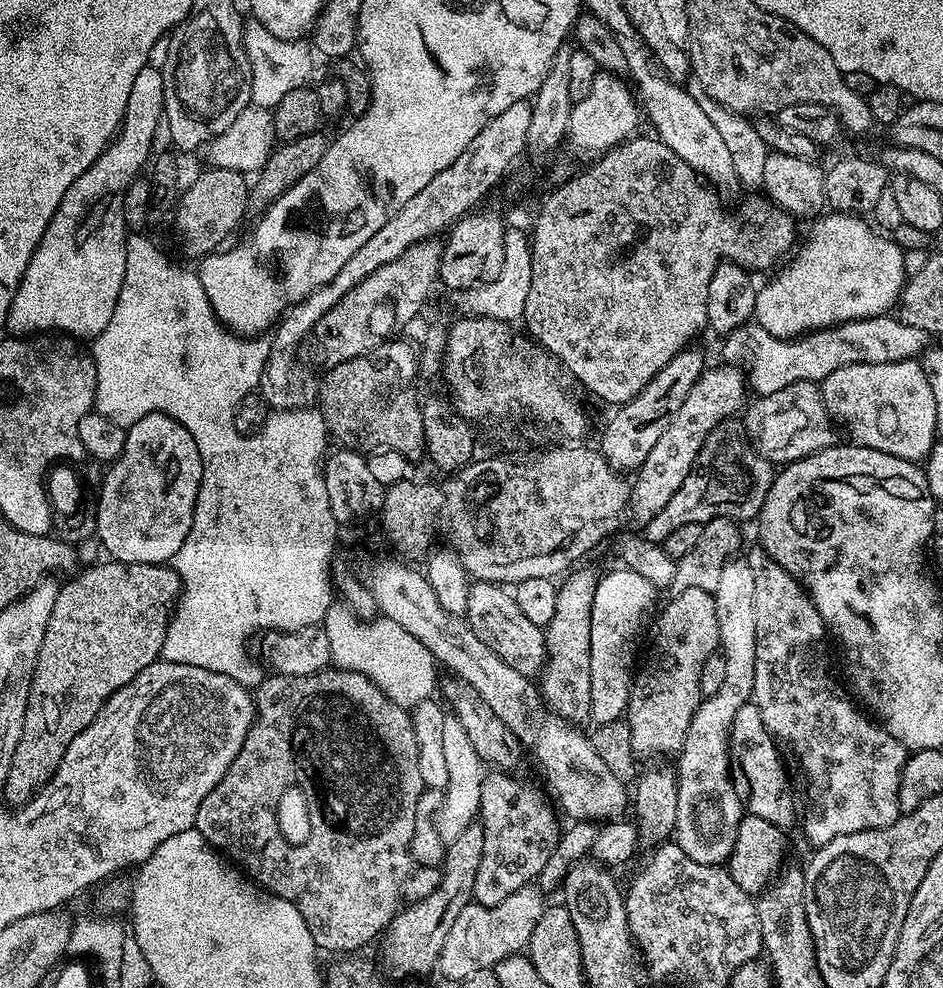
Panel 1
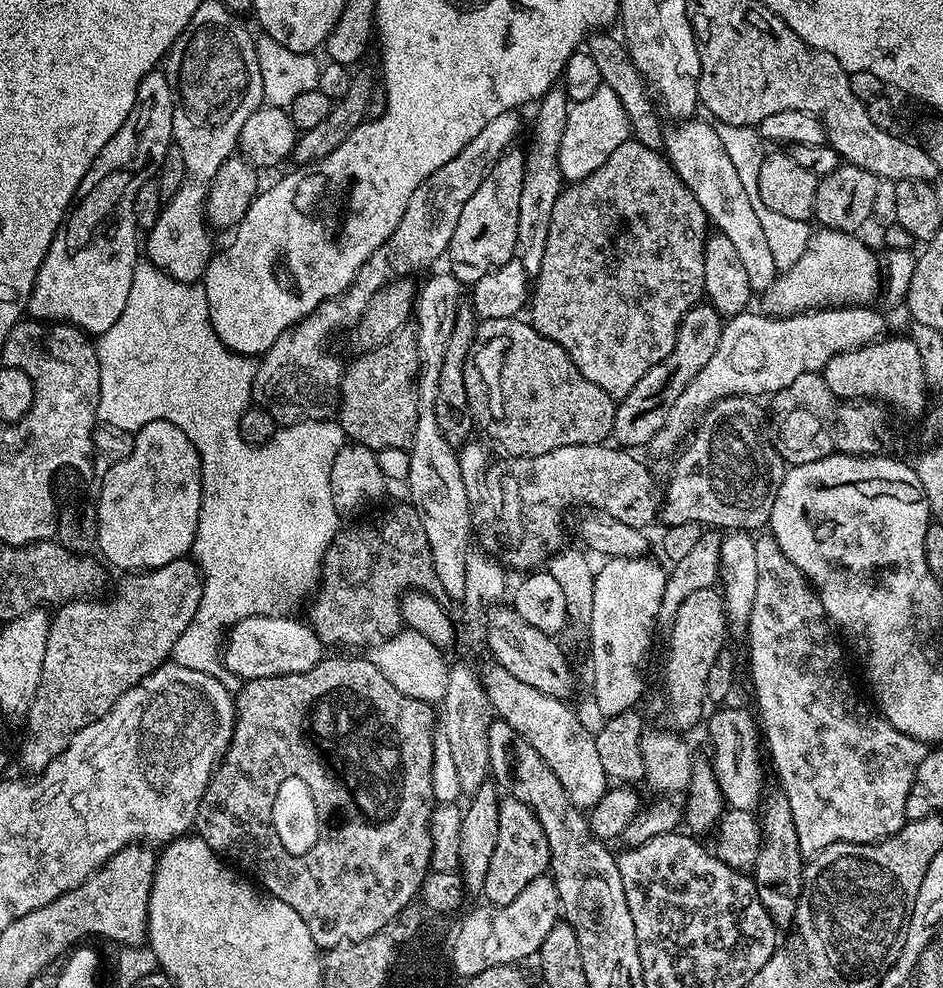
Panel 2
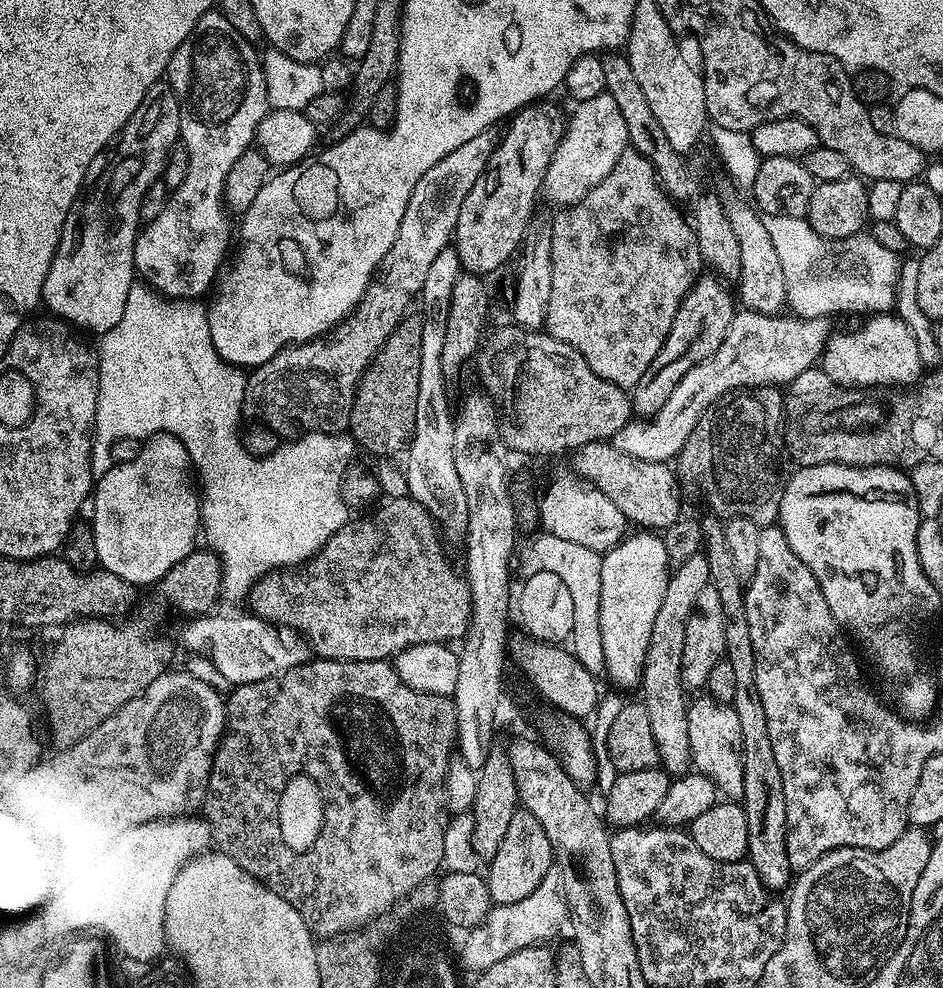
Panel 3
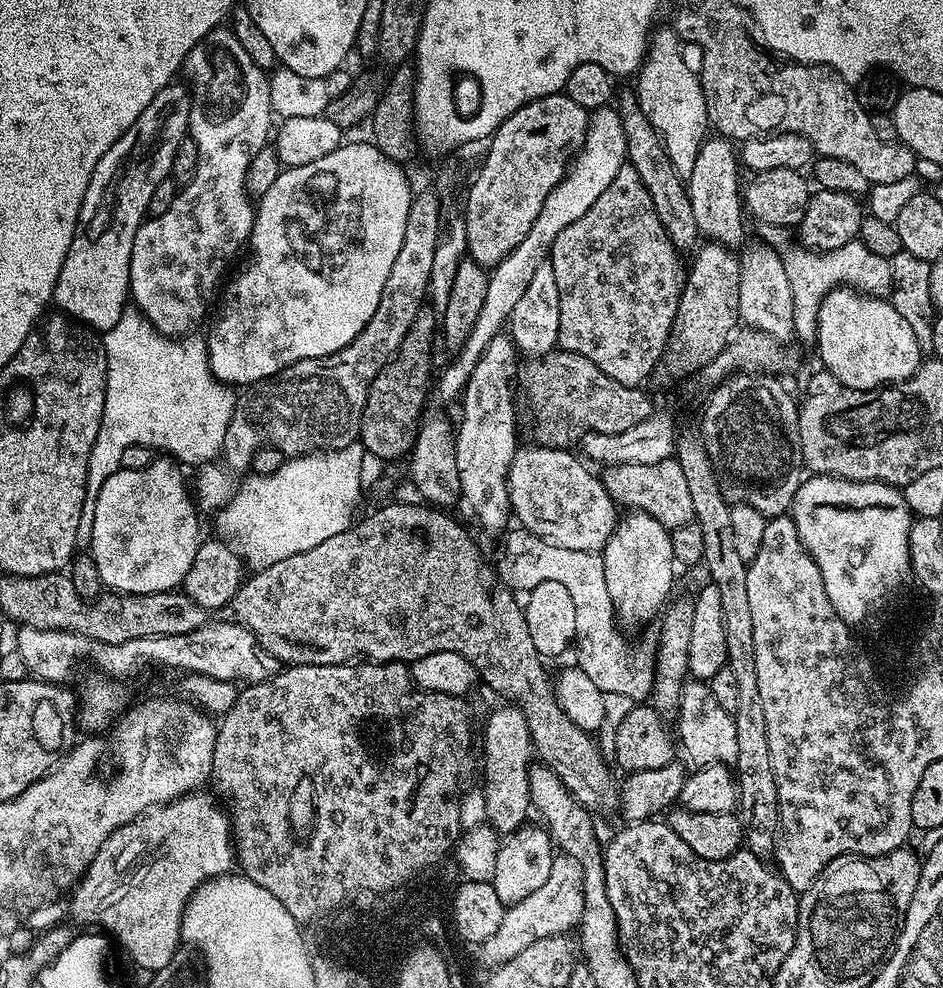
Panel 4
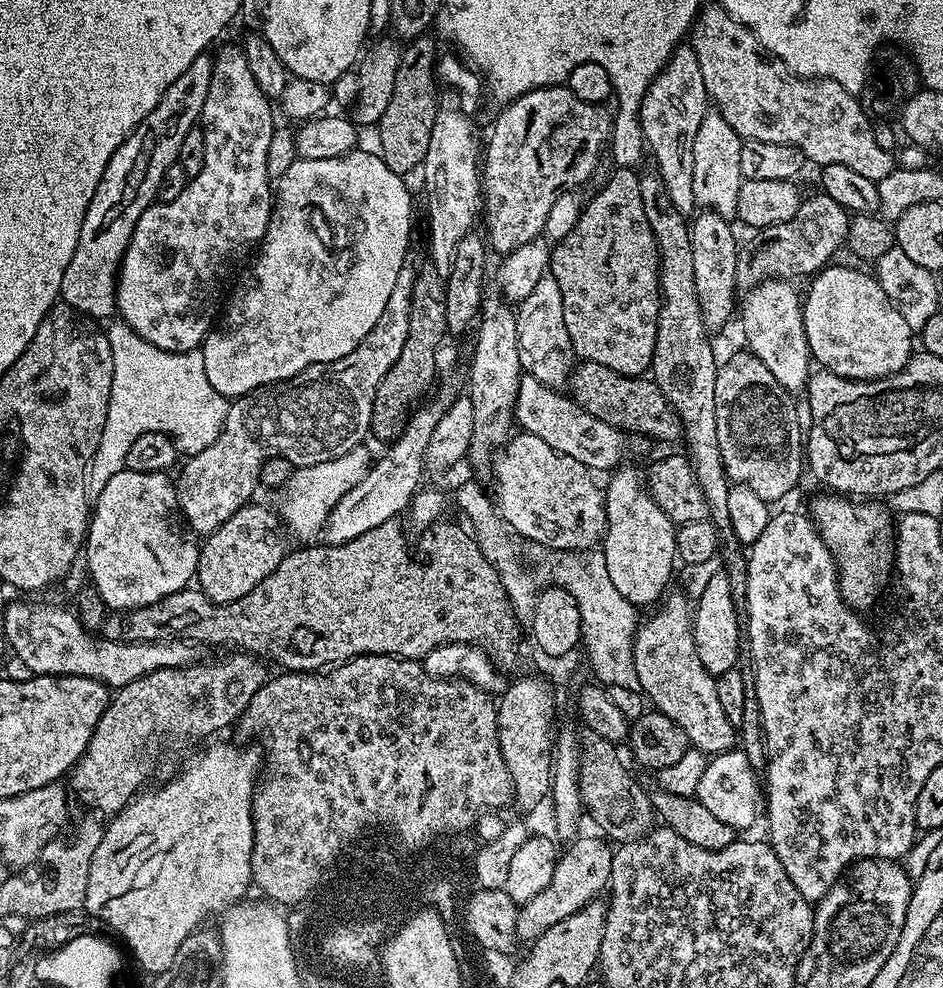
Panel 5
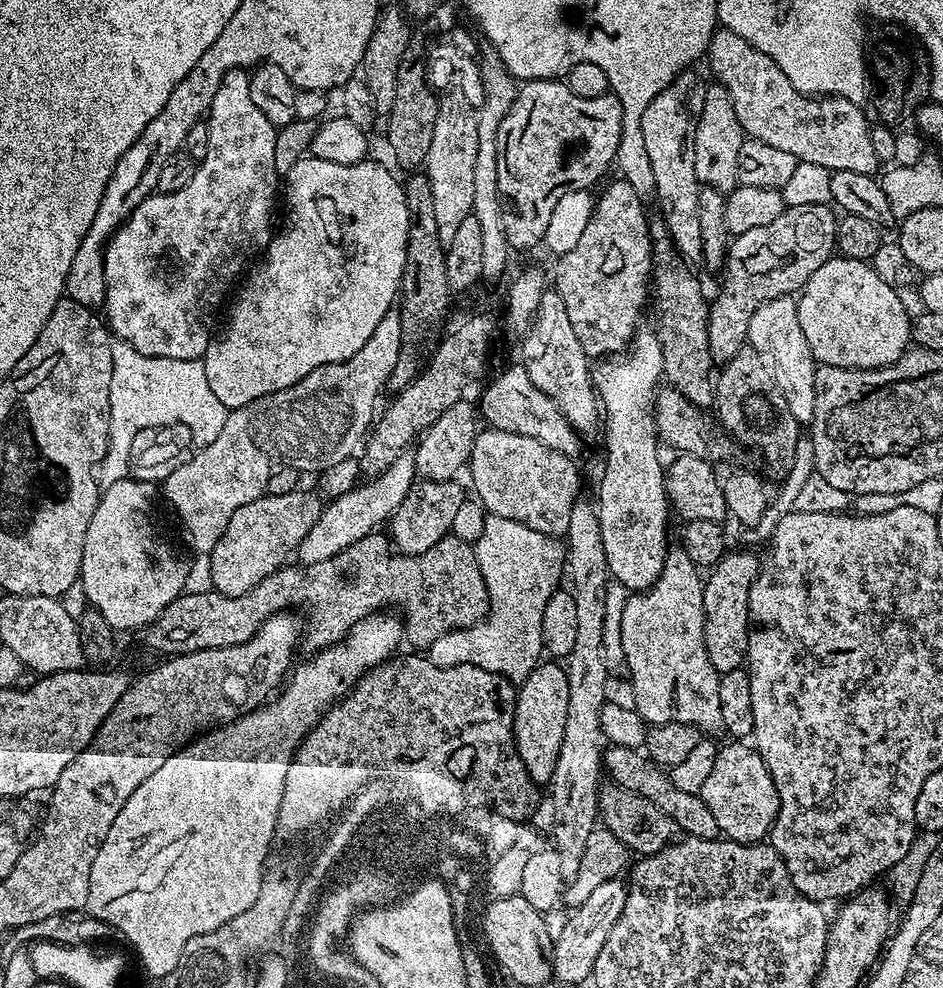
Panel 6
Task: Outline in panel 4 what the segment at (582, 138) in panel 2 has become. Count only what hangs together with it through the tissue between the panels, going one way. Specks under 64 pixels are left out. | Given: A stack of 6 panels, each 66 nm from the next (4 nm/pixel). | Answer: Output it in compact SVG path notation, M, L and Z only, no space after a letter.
M597 106L591 109L588 117L588 128L584 131L582 143L579 145L580 153L576 156L576 161L570 164L564 179L558 181L554 186L554 190L546 198L544 209L538 214L538 218L534 222L534 226L530 226L530 234L526 234L526 238L522 238L522 242L518 242L518 246L501 264L497 264L490 272L490 283L486 290L486 302L482 306L482 314L478 316L478 322L474 322L474 330L470 332L470 338L466 340L466 346L455 353L452 358L452 366L445 370L440 377L435 377L434 392L436 388L436 400L440 404L448 404L451 400L454 402L461 399L464 388L467 386L467 380L474 372L475 366L478 365L479 358L486 350L490 340L505 331L506 325L509 323L509 316L514 310L514 306L518 303L522 293L526 290L527 275L533 272L532 261L534 261L542 253L548 244L548 240L554 242L554 238L560 231L570 222L574 222L582 214L586 214L586 210L590 208L598 198L598 194L602 194L602 190L606 190L606 186L610 186L610 182L614 182L614 174L618 174L618 170L626 162L628 154L628 143L626 142L626 134L622 130L622 122L620 121L620 113L612 106Z

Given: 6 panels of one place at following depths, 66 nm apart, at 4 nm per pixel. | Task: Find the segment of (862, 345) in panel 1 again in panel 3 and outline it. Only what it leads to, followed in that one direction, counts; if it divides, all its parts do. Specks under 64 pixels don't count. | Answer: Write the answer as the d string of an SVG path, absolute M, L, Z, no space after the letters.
M755 310L737 311L726 330L726 338L722 338L722 346L718 346L718 350L714 350L714 354L710 358L698 362L698 366L694 366L694 370L686 370L682 382L678 382L678 386L674 386L674 394L670 394L670 398L666 398L666 406L659 408L655 416L643 419L641 422L629 422L625 428L618 430L614 440L619 448L634 458L642 458L642 462L668 464L679 457L694 426L702 418L706 409L712 407L723 396L737 390L787 386L794 378L798 378L798 374L814 367L817 361L823 357L824 346L830 339L829 321L822 317L803 319L793 314L780 315L784 314L769 314Z

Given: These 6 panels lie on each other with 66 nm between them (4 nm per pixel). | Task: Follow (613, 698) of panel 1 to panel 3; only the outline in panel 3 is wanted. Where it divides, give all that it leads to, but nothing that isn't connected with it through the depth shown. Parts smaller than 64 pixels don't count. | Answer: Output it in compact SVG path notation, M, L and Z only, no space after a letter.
M652 532L637 533L625 537L601 557L599 632L603 673L618 690L635 689L640 683L655 615L662 606L670 575L670 561L663 539Z

